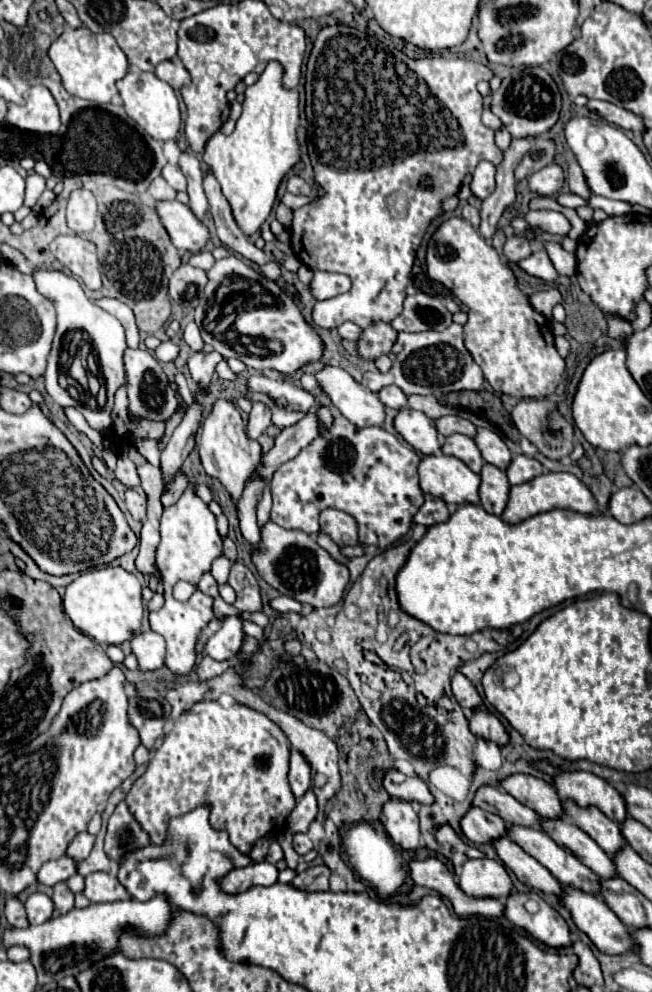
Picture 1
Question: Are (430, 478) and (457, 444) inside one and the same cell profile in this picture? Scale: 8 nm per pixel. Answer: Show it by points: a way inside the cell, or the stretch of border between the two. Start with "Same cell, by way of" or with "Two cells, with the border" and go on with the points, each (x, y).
Two cells, with the border (441, 453), (458, 458), (475, 474), (480, 475)

